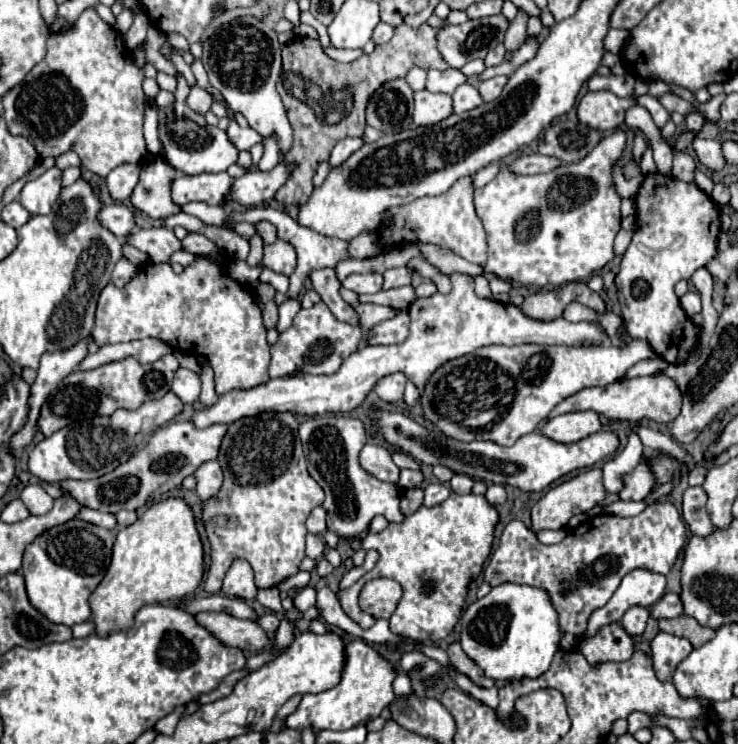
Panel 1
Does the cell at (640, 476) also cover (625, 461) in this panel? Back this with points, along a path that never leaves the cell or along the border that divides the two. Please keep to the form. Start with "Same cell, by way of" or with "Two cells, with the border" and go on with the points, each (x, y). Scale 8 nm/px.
Two cells, with the border (618, 494), (618, 492), (622, 489), (622, 476), (633, 471), (633, 469), (639, 464), (639, 461), (642, 461), (642, 459)

